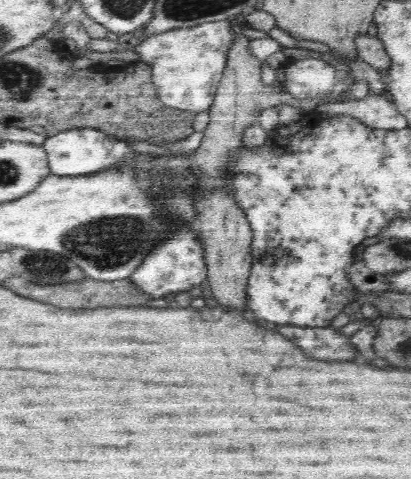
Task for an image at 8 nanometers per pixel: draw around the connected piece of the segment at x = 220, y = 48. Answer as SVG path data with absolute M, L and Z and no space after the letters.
M229 20L206 22L195 28L180 28L134 42L134 52L151 66L152 81L159 99L167 106L194 113L208 111L214 102L228 52L234 37Z

